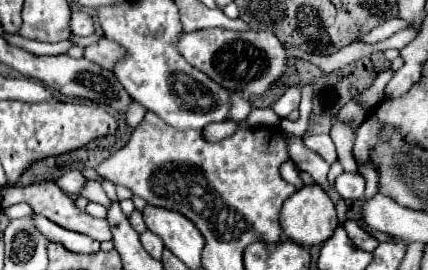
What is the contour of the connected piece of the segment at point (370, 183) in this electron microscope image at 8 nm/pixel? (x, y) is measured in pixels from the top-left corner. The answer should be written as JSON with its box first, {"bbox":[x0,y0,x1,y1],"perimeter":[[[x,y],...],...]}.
{"bbox":[357,162,379,198],"perimeter":[[[357,162],[360,173],[366,180],[365,198],[372,198],[375,194],[379,193],[379,177],[377,172],[359,162]]]}

